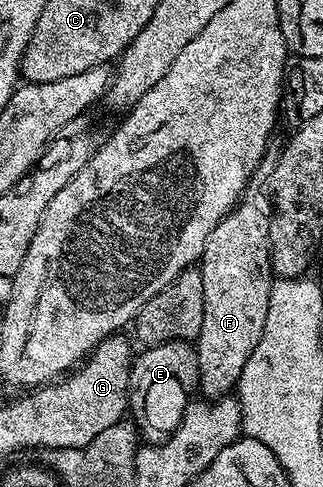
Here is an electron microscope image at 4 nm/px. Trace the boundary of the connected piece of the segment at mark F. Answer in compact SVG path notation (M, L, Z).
M242 199L217 224L207 239L207 247L199 262L203 275L203 327L195 342L199 393L202 398L221 399L232 394L243 371L249 368L251 351L255 351L255 347L259 347L259 339L263 339L263 323L267 323L267 307L275 280L269 252L269 219L270 214L261 210L259 202Z

